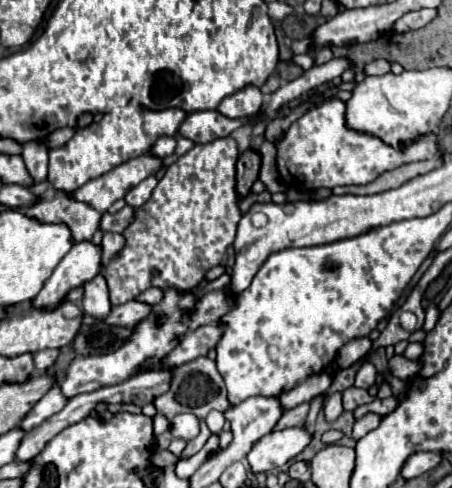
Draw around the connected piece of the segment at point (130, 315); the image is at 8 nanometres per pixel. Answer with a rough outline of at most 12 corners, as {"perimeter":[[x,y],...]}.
{"perimeter":[[131,300],[105,322],[133,326],[153,312],[151,304]]}

